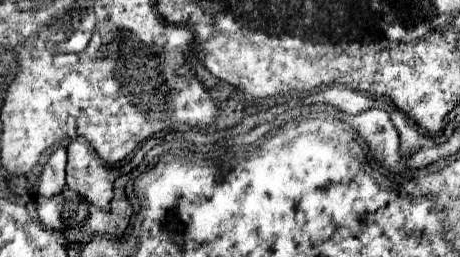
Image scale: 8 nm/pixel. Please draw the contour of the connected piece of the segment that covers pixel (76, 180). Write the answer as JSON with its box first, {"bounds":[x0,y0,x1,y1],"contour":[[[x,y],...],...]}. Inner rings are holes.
{"bounds":[67,139,121,209],"contour":[[[83,139],[67,145],[67,187],[85,195],[89,203],[109,209],[113,199],[113,183],[121,173],[105,165],[95,149]]]}

